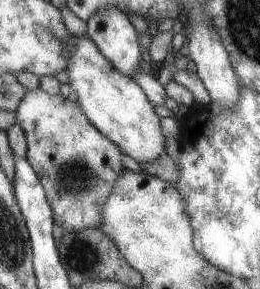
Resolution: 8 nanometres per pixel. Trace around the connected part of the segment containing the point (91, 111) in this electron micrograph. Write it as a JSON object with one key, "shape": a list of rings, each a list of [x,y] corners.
{"shape":[[[68,33],[68,41],[62,43],[62,59],[66,59],[67,86],[77,95],[76,103],[86,119],[114,143],[119,152],[135,162],[146,163],[164,155],[164,137],[160,133],[158,117],[152,113],[152,105],[144,97],[142,89],[134,81],[108,63],[92,39],[84,35]]]}

